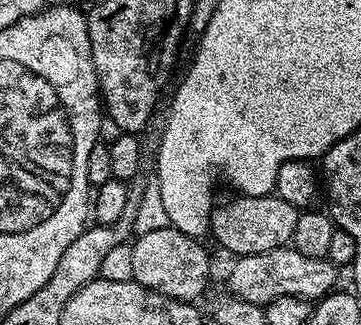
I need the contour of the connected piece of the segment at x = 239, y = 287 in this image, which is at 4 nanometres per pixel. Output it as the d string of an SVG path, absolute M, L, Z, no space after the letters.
M293 246L284 248L272 248L263 254L251 254L250 256L239 256L232 261L233 269L229 272L229 288L234 297L243 302L251 302L252 304L267 305L275 298L283 298L284 296L294 296L295 298L303 298L310 302L316 302L323 296L328 296L334 291L337 280L338 269L333 263L326 258L317 259L308 257Z

